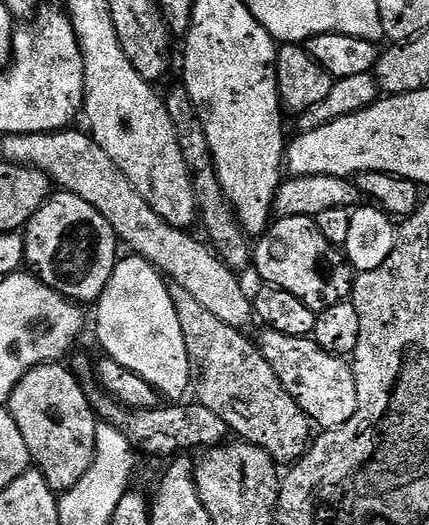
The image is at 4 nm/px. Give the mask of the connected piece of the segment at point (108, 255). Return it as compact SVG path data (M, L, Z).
M57 192L44 202L24 227L25 261L43 284L78 304L96 303L119 261L117 233L79 196Z

